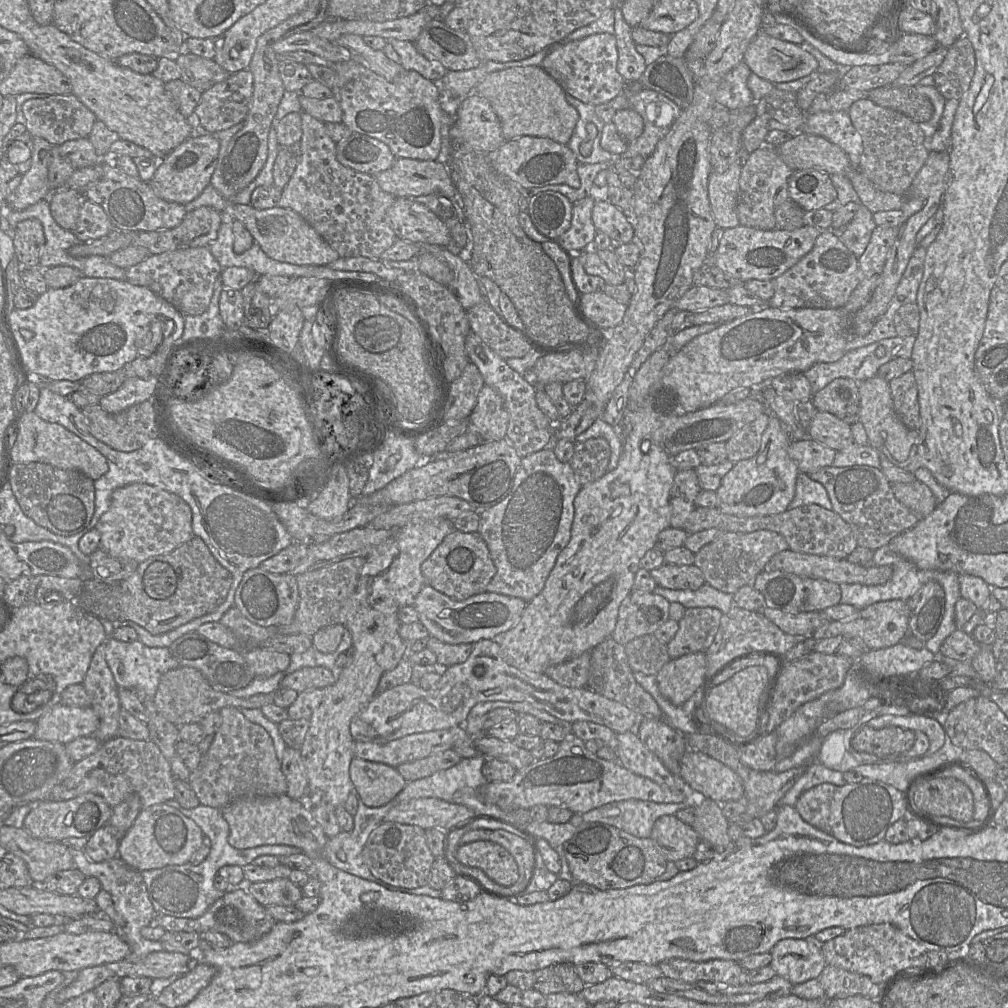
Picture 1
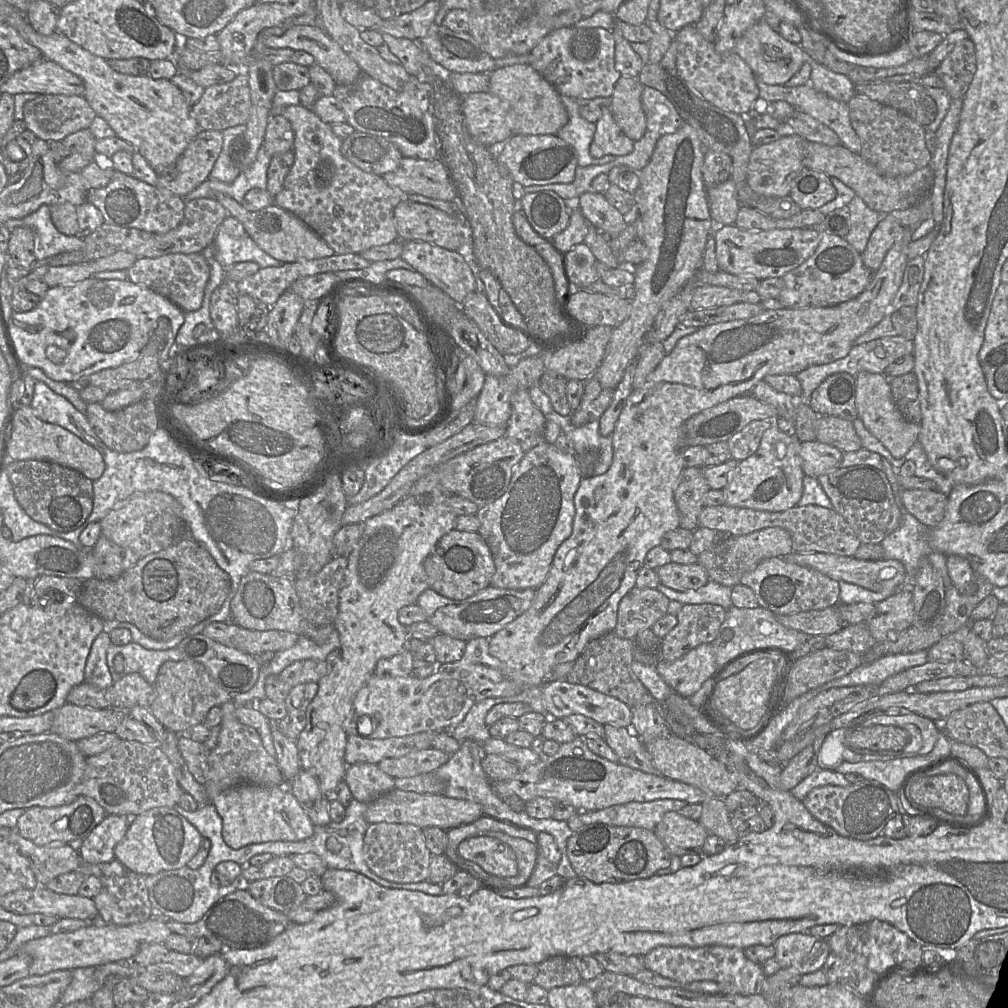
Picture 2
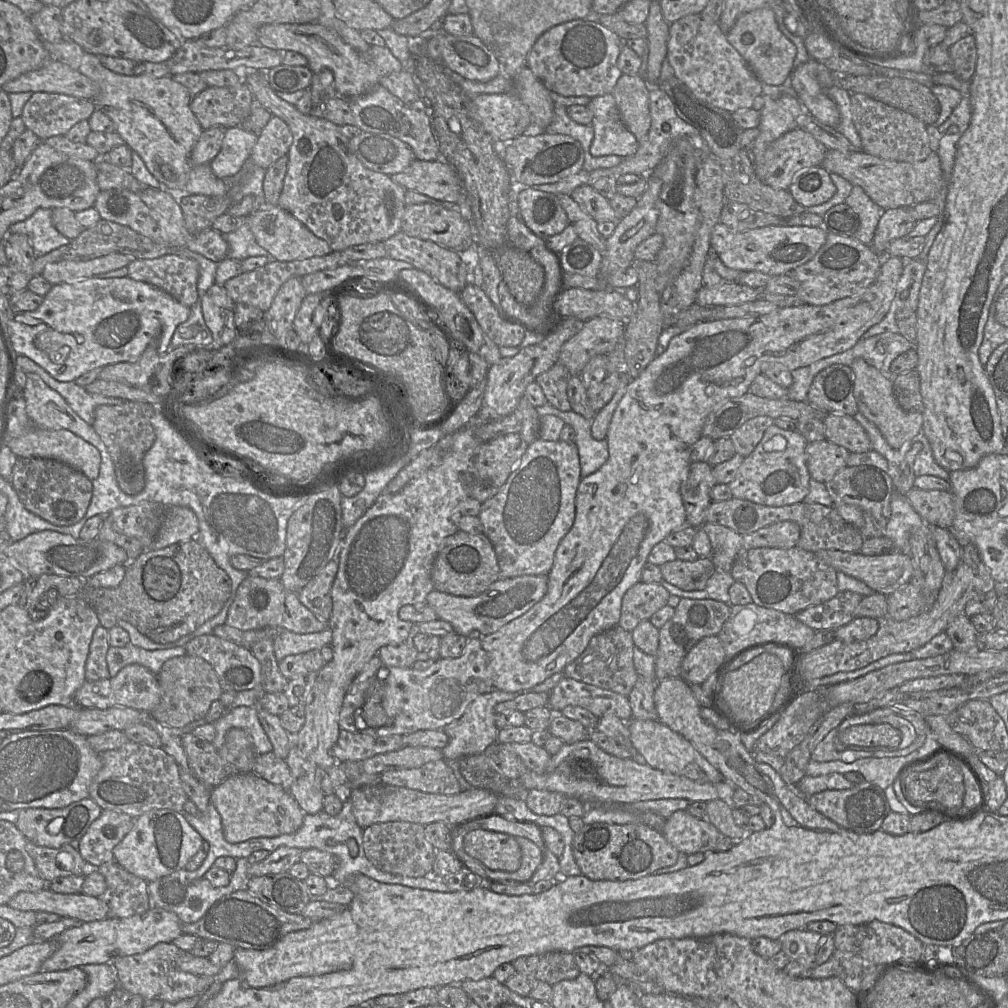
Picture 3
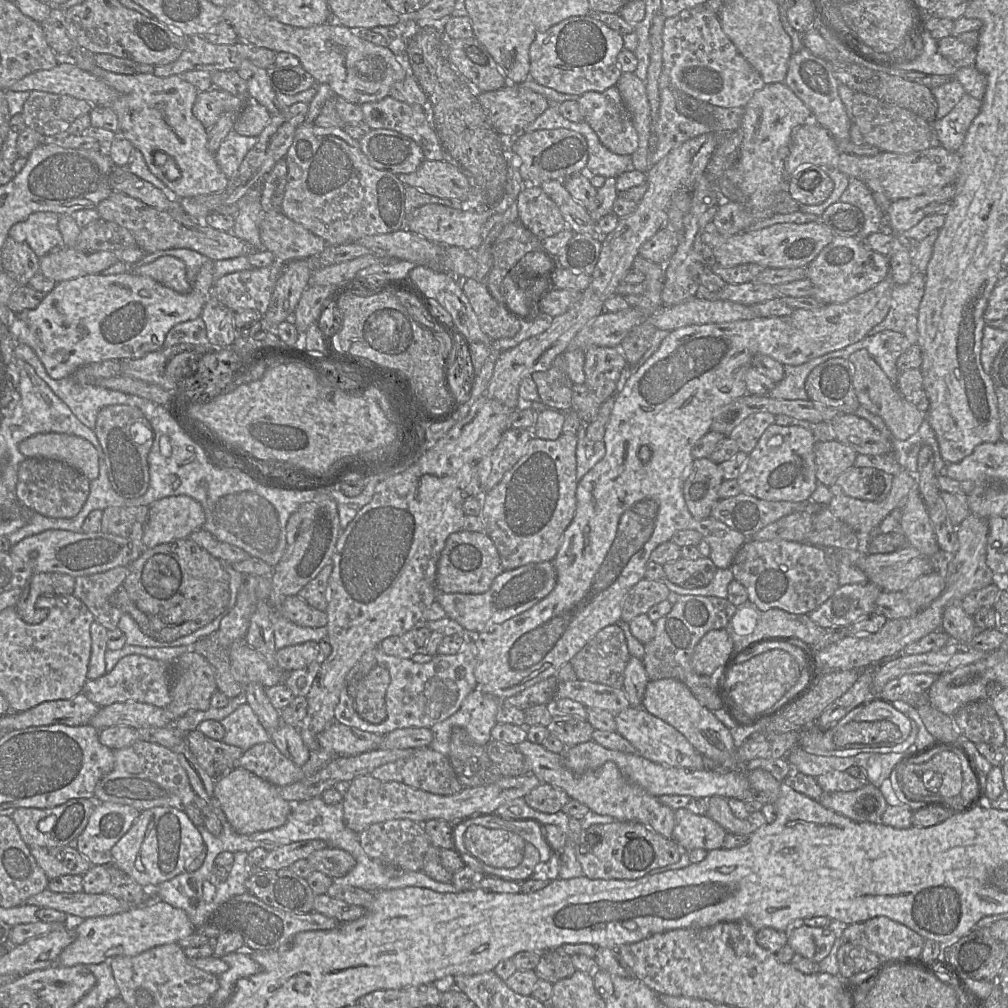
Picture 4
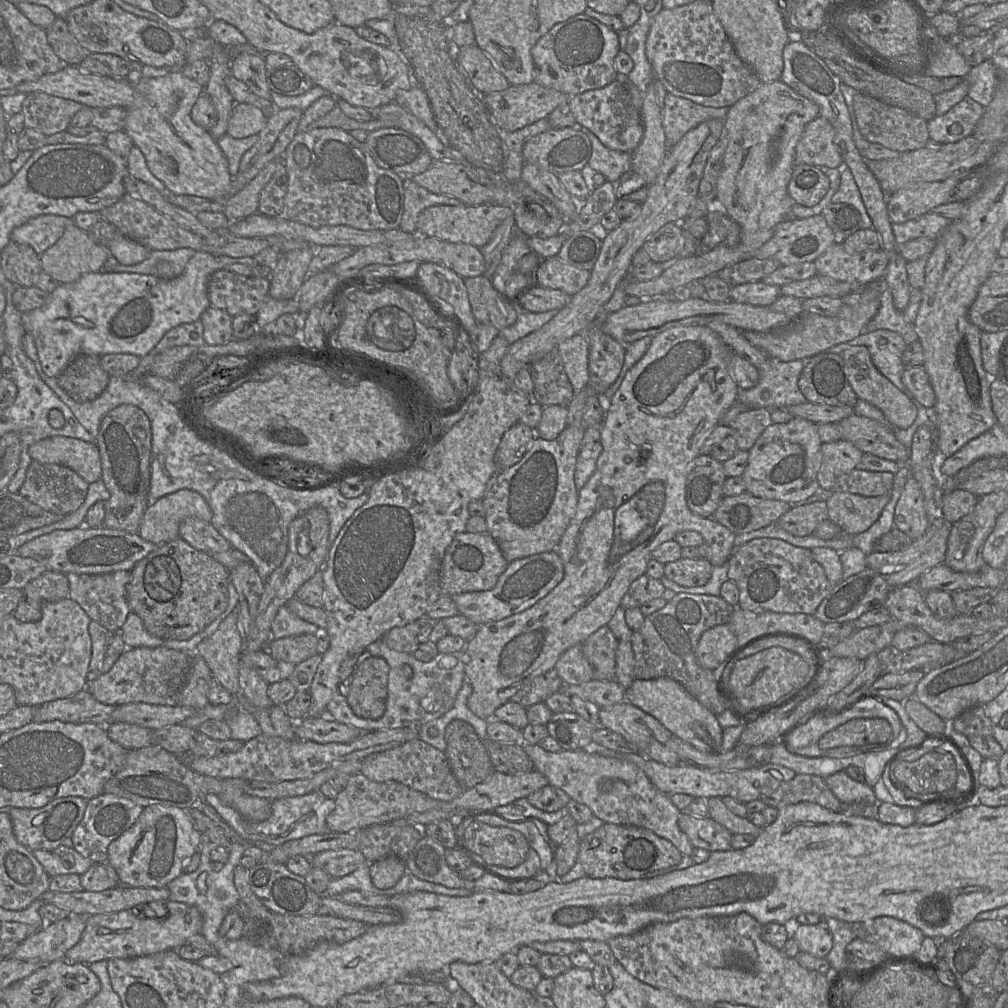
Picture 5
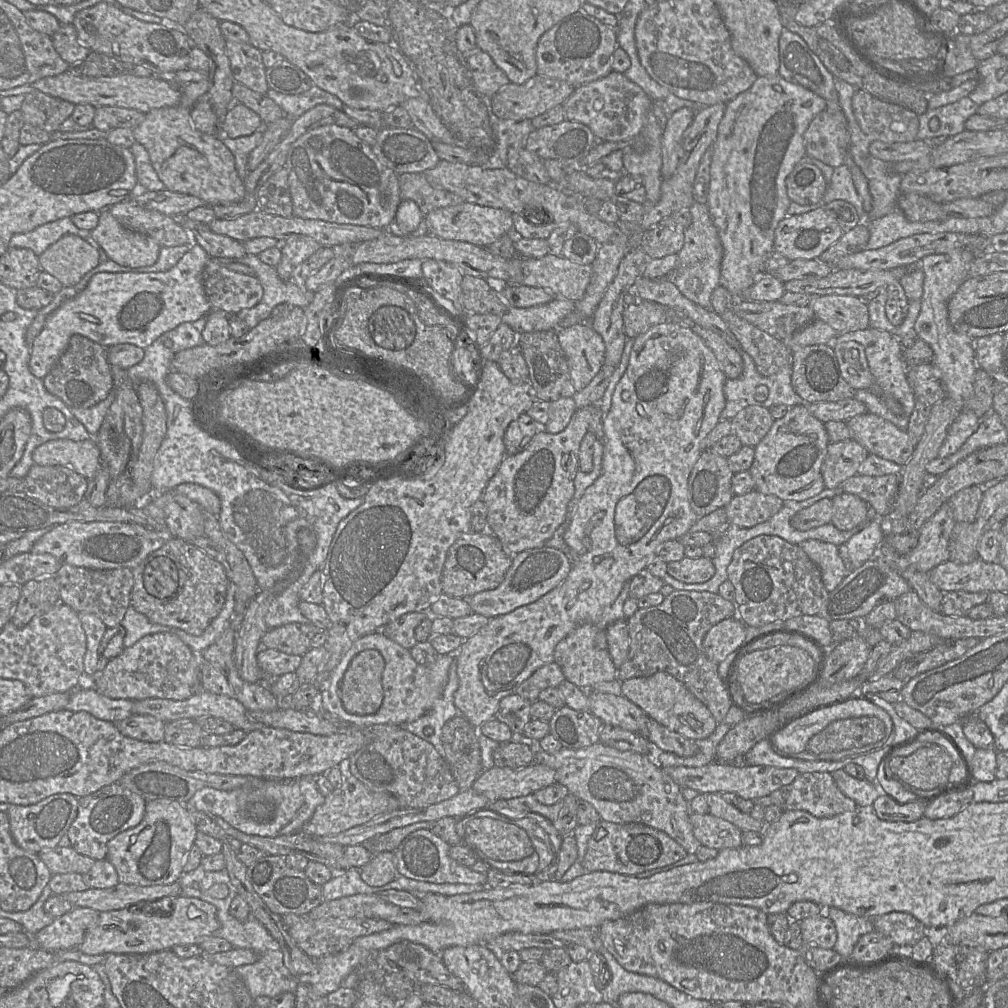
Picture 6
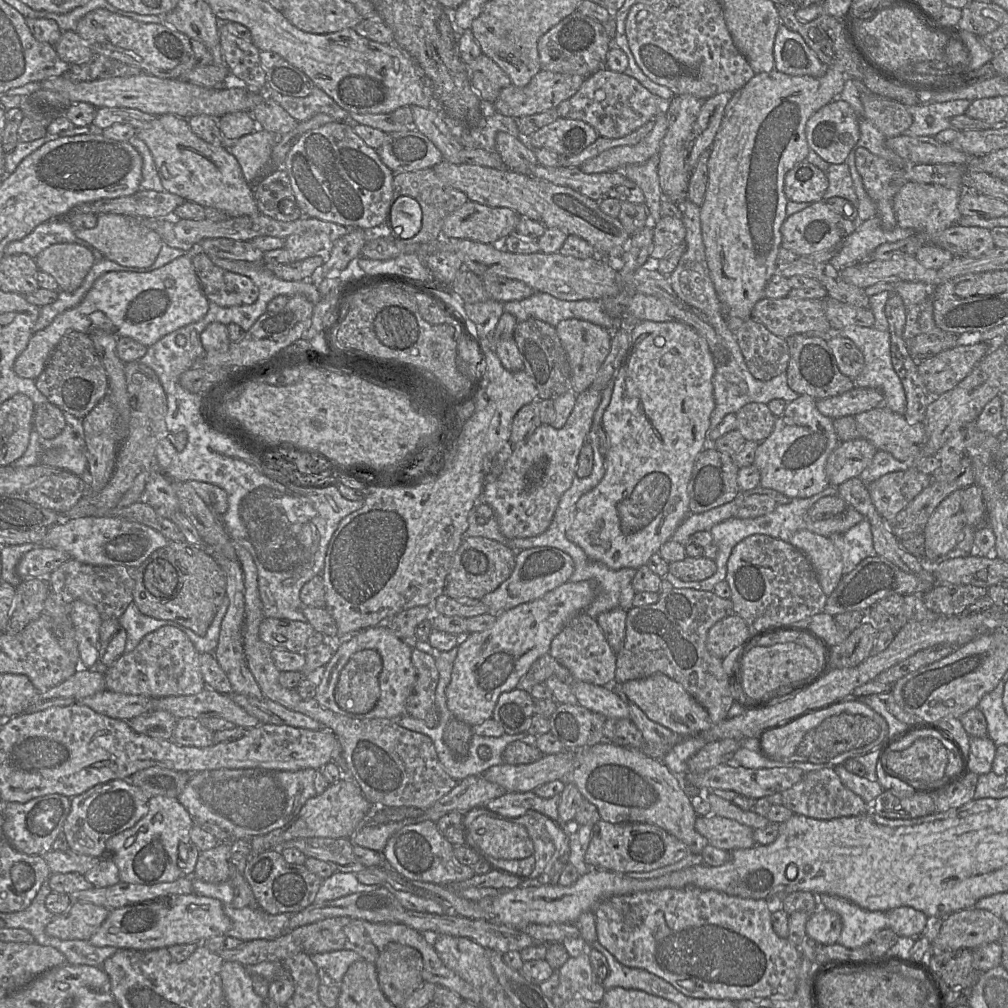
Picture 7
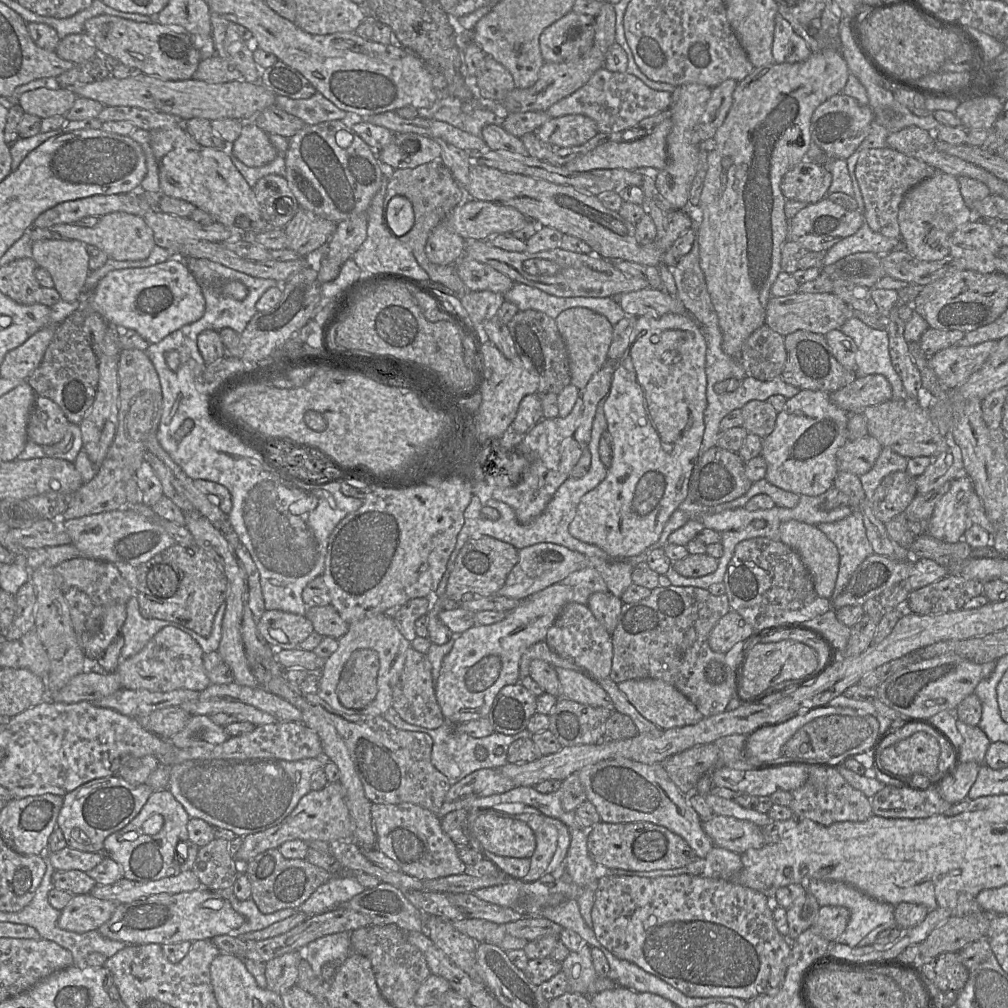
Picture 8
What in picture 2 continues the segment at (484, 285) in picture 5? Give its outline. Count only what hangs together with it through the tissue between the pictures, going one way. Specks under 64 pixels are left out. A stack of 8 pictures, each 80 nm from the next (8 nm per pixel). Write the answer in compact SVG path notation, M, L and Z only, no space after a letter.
M476 290L467 295L464 302L458 305L502 355L518 354L530 346L522 332L503 322L485 293Z

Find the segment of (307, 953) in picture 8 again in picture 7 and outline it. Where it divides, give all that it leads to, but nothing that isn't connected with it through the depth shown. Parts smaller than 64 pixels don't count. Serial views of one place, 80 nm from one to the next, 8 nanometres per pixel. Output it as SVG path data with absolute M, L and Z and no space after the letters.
M338 950L309 956L318 969L320 984L332 982L339 985L348 968L354 962L362 959L352 950Z

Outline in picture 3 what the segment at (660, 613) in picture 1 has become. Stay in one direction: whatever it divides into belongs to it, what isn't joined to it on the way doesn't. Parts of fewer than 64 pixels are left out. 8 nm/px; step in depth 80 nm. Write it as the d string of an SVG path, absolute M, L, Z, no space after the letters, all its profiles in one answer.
M637 582L624 594L618 625L631 631L643 620L665 606L670 594L660 583Z

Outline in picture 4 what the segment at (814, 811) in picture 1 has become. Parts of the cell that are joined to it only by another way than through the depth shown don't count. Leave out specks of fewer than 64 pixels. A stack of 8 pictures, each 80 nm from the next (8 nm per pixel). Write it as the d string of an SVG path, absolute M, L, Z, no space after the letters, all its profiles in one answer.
M871 783L849 792L824 792L819 803L855 822L881 823L888 804L879 788Z

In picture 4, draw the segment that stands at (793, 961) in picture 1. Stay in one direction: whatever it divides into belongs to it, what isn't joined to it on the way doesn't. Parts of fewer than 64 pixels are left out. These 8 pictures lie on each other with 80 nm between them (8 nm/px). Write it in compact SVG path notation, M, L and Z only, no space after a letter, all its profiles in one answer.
M837 923L828 927L794 924L788 931L787 944L796 954L819 963L830 953L837 938Z

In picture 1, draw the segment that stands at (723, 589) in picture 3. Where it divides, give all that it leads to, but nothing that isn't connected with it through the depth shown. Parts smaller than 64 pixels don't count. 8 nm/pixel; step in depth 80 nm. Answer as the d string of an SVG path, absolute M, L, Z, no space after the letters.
M706 582L697 590L674 590L657 585L653 592L669 602L679 602L685 608L714 607L726 614L734 605L733 595L717 590Z

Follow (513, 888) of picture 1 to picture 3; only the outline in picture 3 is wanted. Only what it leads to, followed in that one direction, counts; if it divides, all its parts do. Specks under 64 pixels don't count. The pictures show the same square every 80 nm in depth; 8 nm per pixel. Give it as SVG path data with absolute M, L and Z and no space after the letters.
M515 837L521 849L521 864L514 872L499 872L482 868L485 873L485 882L530 881L542 863L542 850L531 840L524 837Z

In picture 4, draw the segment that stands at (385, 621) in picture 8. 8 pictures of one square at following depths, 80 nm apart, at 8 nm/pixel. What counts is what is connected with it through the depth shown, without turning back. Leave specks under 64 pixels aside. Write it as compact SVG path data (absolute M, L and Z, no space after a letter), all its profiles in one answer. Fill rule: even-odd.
M467 634L462 648L456 654L436 654L431 661L422 664L412 659L387 655L380 646L375 647L364 653L347 674L335 708L334 721L382 736L396 729L431 728L456 713L467 695L477 687L475 665L476 646L470 634ZM377 665L388 669L390 683L385 695L387 717L379 724L372 724L362 719L355 711L353 698L357 683Z

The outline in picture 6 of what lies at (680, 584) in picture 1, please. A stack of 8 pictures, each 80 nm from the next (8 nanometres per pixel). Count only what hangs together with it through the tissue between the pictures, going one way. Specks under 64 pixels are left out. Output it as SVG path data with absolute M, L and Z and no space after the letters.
M701 556L667 563L667 573L673 578L686 584L704 583L715 574L712 559Z

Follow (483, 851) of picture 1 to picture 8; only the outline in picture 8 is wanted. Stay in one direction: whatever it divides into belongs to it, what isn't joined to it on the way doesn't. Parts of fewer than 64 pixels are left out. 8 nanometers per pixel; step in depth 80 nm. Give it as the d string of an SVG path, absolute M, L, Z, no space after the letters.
M494 808L473 811L468 816L468 829L493 854L530 858L536 848L535 834L526 823L509 816Z

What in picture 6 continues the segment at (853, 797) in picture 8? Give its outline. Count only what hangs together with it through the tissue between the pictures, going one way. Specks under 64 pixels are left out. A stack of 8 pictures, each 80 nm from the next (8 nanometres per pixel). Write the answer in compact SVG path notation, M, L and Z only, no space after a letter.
M809 772L799 774L786 786L775 790L770 795L772 803L785 810L802 810L818 818L832 817L855 810L857 804L845 796L829 772Z

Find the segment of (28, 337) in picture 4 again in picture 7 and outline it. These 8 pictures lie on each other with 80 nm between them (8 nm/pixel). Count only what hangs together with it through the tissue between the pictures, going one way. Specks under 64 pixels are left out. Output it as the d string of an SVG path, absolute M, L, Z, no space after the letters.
M190 250L185 255L150 272L108 272L100 276L75 307L59 314L50 325L33 332L25 350L14 362L15 373L22 378L36 379L43 371L51 352L68 331L91 335L106 332L117 337L130 337L149 347L163 336L200 321L209 310L195 273Z

